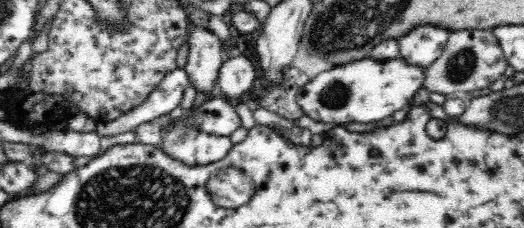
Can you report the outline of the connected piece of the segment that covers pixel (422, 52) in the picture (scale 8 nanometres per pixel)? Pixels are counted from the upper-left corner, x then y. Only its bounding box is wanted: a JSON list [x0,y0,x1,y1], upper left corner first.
[398,27,448,69]

